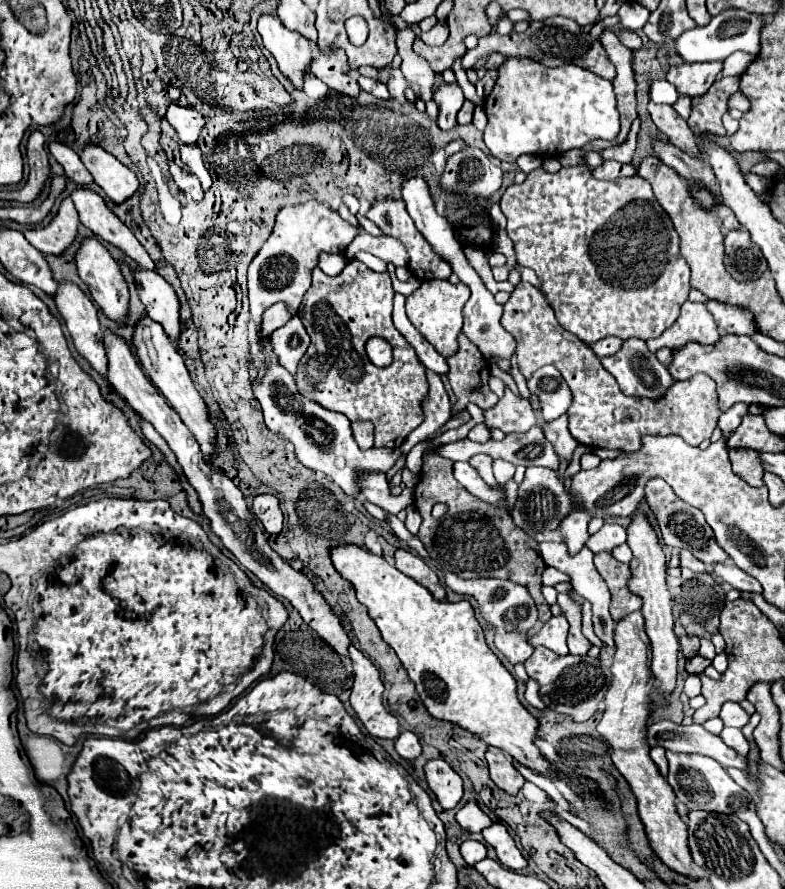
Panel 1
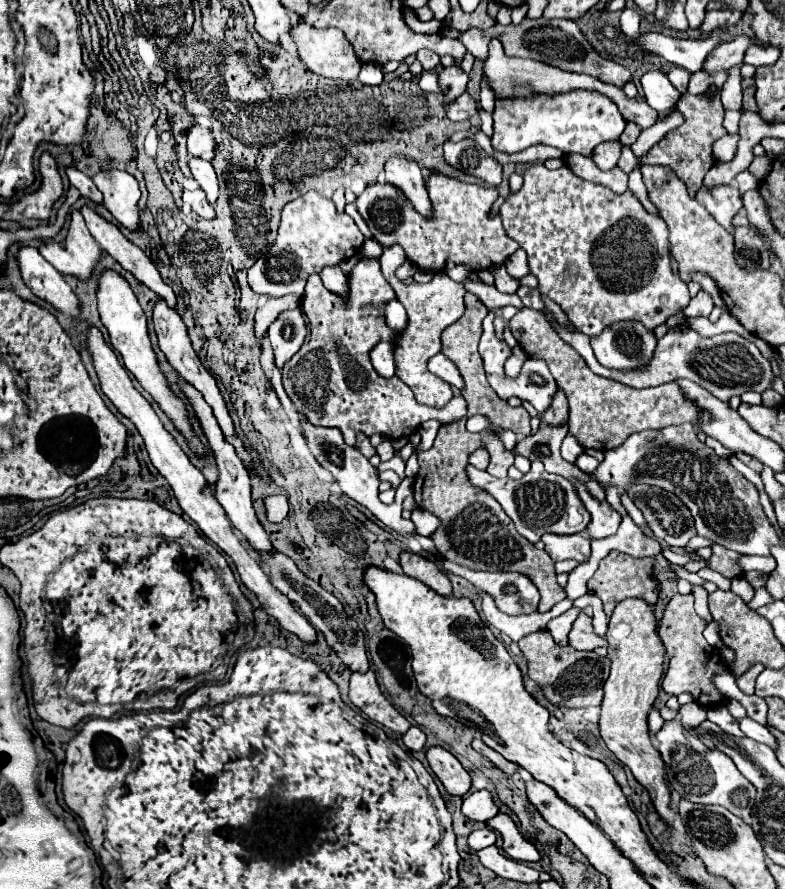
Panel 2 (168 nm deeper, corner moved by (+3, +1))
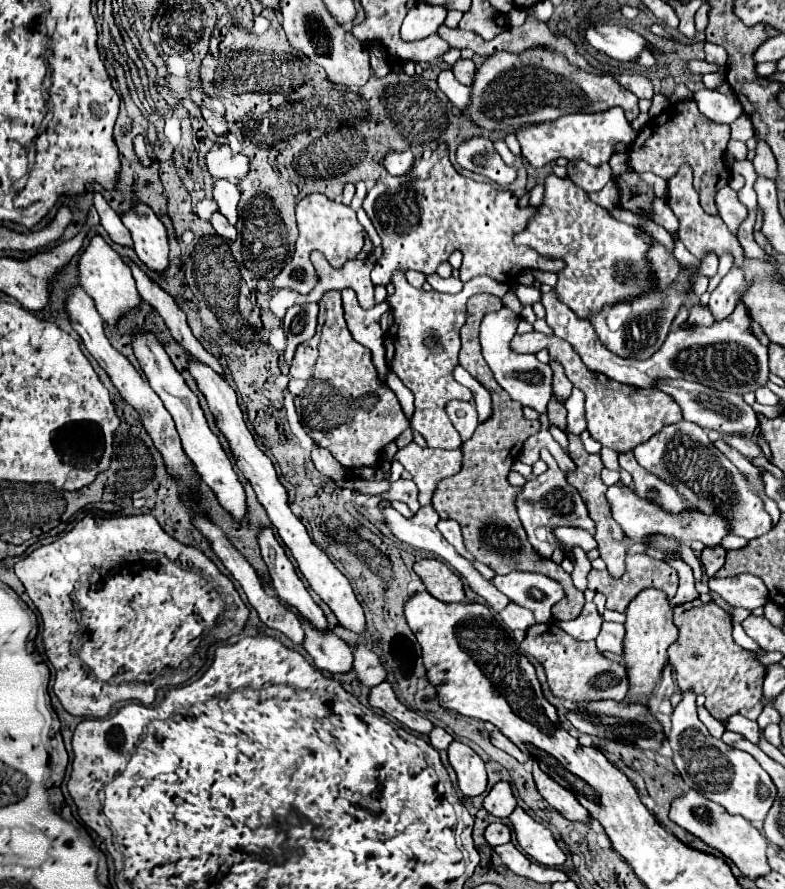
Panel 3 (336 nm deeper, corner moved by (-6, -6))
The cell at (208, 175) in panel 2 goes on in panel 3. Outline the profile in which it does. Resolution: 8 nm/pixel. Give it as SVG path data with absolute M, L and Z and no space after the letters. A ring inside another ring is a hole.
M215 179L213 199L219 207L219 213L223 213L227 217L227 221L231 225L235 225L235 221L237 221L237 203L239 203L237 185L227 181L227 179Z

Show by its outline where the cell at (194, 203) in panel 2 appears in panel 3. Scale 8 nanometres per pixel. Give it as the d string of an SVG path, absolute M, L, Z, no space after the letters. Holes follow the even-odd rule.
M219 211L211 215L211 225L215 227L217 235L221 235L221 237L225 237L225 239L235 239L235 235L237 235L235 227L233 227L231 223L227 223L227 219L225 219Z

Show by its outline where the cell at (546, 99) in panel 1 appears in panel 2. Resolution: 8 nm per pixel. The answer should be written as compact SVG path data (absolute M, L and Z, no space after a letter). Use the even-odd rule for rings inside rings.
M568 92L560 96L534 96L532 100L498 100L494 110L492 146L500 152L522 152L536 144L546 144L564 154L578 152L590 156L592 150L608 140L618 140L626 120L608 96L600 92Z

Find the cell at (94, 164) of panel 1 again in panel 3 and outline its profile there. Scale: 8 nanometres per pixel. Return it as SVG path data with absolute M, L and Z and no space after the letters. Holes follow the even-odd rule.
M135 203L129 211L121 213L123 225L133 237L133 247L139 259L153 271L163 271L169 263L167 233L163 223L145 203Z

